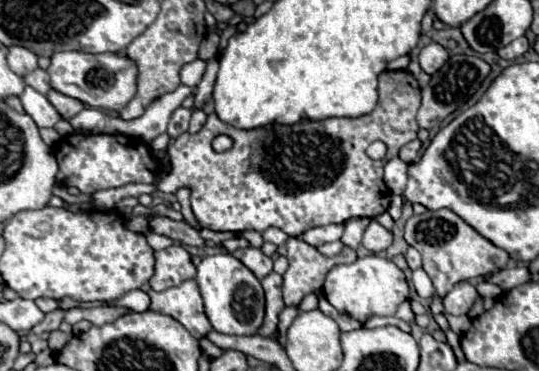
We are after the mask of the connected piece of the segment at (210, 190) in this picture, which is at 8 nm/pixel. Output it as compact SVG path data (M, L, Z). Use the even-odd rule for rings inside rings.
M383 71L379 75L379 103L373 113L359 119L333 117L325 121L299 121L295 125L267 125L253 131L241 131L225 125L215 113L209 115L207 123L199 133L183 133L169 145L171 173L157 183L163 193L175 193L179 187L191 189L191 209L201 227L213 231L265 231L267 227L277 227L291 237L297 237L313 227L329 223L345 223L353 217L377 217L387 211L391 193L383 183L383 167L393 159L403 145L417 139L419 125L415 121L417 109L421 105L421 91L417 79L409 71ZM217 135L227 135L233 139L229 151L217 153L211 141ZM381 139L387 145L387 155L381 161L367 157L365 149Z

